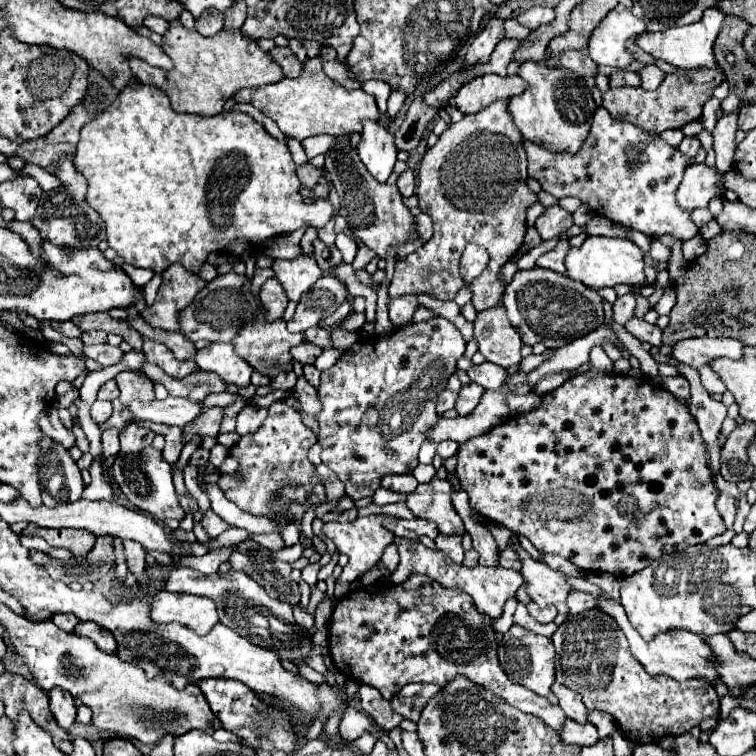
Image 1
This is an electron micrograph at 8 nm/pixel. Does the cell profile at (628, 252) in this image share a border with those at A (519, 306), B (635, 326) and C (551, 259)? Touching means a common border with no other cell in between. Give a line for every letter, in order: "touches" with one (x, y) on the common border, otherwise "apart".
A: touches (580, 282)
B: apart
C: touches (564, 260)

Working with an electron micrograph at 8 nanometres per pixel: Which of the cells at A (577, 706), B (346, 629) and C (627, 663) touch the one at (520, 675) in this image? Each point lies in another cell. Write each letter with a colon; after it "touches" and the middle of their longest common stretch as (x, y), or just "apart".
A: touches (553, 692)
B: touches (516, 683)
C: touches (555, 658)

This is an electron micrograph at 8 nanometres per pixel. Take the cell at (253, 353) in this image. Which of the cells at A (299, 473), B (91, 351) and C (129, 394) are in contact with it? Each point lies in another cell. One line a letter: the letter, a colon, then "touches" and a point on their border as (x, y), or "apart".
A: apart
B: apart
C: apart

